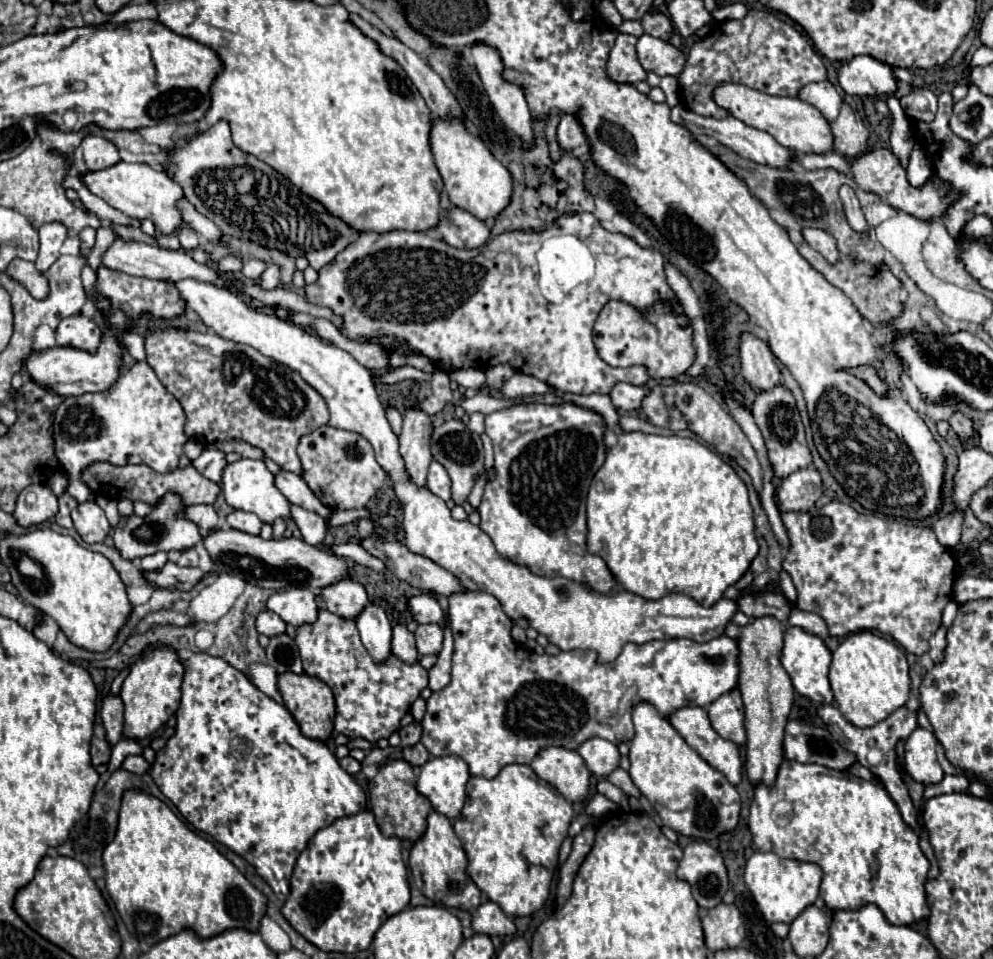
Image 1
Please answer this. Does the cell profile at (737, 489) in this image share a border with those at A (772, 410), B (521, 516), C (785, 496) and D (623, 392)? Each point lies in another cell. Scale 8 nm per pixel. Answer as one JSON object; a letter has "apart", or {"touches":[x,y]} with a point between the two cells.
{"A":"apart","B":{"touches":[586,524]},"C":"apart","D":{"touches":[612,403]}}

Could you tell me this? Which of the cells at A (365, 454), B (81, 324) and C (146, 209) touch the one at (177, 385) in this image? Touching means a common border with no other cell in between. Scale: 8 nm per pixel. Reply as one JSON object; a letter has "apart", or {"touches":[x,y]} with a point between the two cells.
{"A":{"touches":[299,440]},"B":"apart","C":"apart"}

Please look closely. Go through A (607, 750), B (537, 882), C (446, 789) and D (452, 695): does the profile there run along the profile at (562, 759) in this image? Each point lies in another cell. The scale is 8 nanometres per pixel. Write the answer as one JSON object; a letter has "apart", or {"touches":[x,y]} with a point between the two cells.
{"A":{"touches":[584,763]},"B":{"touches":[551,785]},"C":"apart","D":{"touches":[551,745]}}

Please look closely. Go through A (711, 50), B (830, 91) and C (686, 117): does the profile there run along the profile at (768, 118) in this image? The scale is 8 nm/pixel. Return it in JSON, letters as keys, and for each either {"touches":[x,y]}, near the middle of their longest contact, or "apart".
{"A":{"touches":[747,87]},"B":{"touches":[815,107]},"C":{"touches":[763,131]}}

